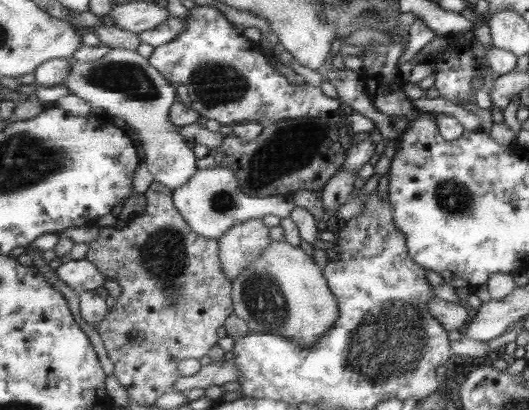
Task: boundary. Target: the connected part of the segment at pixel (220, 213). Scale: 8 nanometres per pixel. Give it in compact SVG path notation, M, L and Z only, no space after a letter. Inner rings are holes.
M199 169L185 185L179 185L172 191L173 206L179 211L191 229L203 237L218 237L235 222L257 219L273 215L287 218L294 209L292 197L248 197L239 189L236 175L229 169Z

